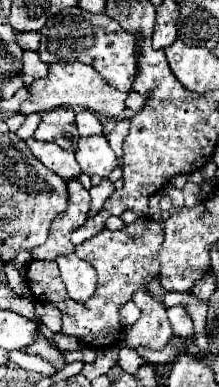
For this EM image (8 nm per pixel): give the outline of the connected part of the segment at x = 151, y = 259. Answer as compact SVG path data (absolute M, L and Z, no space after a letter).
M144 216L144 218L138 218L130 226L124 226L122 230L116 230L116 232L102 230L100 234L96 234L96 236L88 238L86 242L82 242L80 246L76 246L76 254L84 262L94 266L94 270L98 272L96 292L84 304L74 302L68 296L56 262L32 260L28 274L26 274L30 290L36 300L50 302L62 312L62 334L76 336L84 346L94 348L94 350L114 346L122 334L118 310L126 302L130 302L132 294L142 286L150 288L150 294L156 298L160 298L164 294L162 286L158 284L158 260L156 260L158 246L152 248L152 238L158 240L158 244L160 244L164 238L164 230L156 220L152 220L150 216Z

